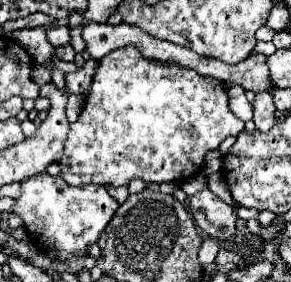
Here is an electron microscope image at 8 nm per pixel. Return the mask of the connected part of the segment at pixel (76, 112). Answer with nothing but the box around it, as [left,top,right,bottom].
[66,94,82,124]

